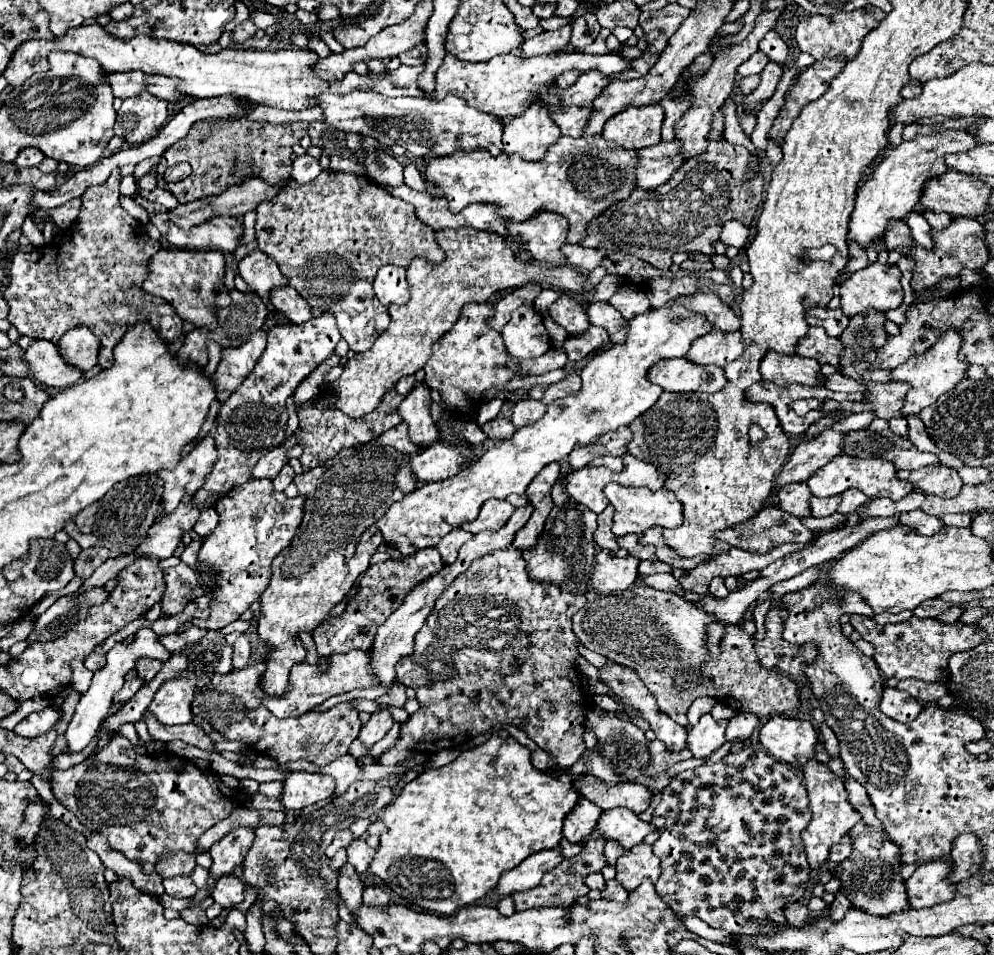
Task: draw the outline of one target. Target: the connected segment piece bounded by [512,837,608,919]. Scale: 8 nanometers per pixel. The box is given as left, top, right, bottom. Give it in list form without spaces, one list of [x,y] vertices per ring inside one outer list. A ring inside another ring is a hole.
[[[592,837],[584,843],[582,851],[570,859],[564,859],[558,867],[554,867],[552,871],[548,871],[542,879],[542,883],[534,889],[528,889],[528,891],[516,891],[512,893],[512,899],[514,899],[514,907],[516,911],[524,911],[524,909],[532,909],[532,907],[562,907],[564,909],[564,917],[570,919],[570,909],[572,905],[576,903],[578,897],[586,895],[590,889],[584,885],[584,877],[594,873],[594,871],[600,871],[608,861],[604,857],[604,845],[606,841],[602,837]]]

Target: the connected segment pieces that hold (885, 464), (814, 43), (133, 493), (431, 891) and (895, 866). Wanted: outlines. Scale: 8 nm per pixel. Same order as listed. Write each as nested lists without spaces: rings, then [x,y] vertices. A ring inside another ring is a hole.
[[[838,455],[834,457],[830,463],[826,463],[824,467],[820,467],[808,481],[806,485],[810,487],[812,495],[816,497],[832,497],[832,495],[840,495],[850,487],[856,487],[860,491],[864,491],[870,499],[872,497],[888,497],[892,501],[902,499],[904,495],[908,495],[912,491],[910,483],[900,481],[896,477],[896,467],[894,463],[886,461],[886,459],[858,459],[852,455]]]
[[[866,5],[866,7],[850,11],[850,13],[836,13],[830,17],[828,15],[810,15],[798,23],[796,43],[798,43],[800,51],[810,53],[816,61],[826,59],[826,57],[852,59],[860,49],[860,43],[862,43],[860,39],[866,37],[884,17],[886,17],[886,13],[872,5]]]
[[[154,473],[130,477],[114,485],[112,491],[102,499],[100,509],[96,513],[96,523],[94,523],[92,533],[98,537],[98,545],[92,549],[84,549],[78,555],[78,559],[74,561],[76,575],[88,579],[94,573],[94,569],[98,569],[106,559],[132,553],[146,539],[148,529],[156,521],[160,495],[162,495],[162,479],[158,479]]]
[[[502,729],[486,743],[460,753],[452,763],[426,769],[404,785],[402,793],[382,813],[382,823],[388,831],[380,835],[380,847],[370,871],[410,907],[452,915],[492,891],[504,871],[514,869],[532,853],[554,849],[560,843],[562,821],[580,797],[572,789],[572,779],[570,775],[554,779],[538,771],[532,765],[530,751]]]
[[[848,779],[846,791],[850,795],[852,807],[860,811],[861,819],[860,823],[854,825],[854,831],[850,831],[850,837],[854,839],[852,855],[836,867],[836,877],[842,879],[840,891],[852,901],[854,907],[862,907],[872,915],[890,915],[894,911],[908,909],[904,879],[900,877],[902,863],[898,859],[898,847],[890,843],[890,839],[886,839],[886,831],[876,817],[874,807],[862,783]]]

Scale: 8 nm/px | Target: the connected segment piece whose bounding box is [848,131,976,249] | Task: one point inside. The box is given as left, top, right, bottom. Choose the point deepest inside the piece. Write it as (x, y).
(891, 192)

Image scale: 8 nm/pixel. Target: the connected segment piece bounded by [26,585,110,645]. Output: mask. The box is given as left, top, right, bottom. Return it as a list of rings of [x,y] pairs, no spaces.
[[[92,587],[84,593],[72,593],[66,597],[60,597],[56,603],[52,603],[36,621],[32,633],[26,637],[26,643],[46,643],[56,641],[64,635],[64,631],[70,631],[76,621],[82,621],[88,617],[88,609],[92,605],[106,603],[110,591],[102,587]]]

